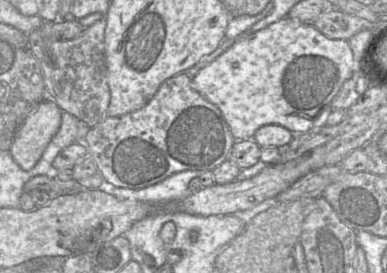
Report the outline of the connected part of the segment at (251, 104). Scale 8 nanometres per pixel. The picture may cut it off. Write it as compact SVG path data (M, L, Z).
M285 17L256 33L234 38L237 39L237 41L232 47L216 58L208 66L201 69L192 78L192 87L209 102L213 103L220 109L236 141L253 139L256 131L260 127L268 124L281 125L290 130L291 133L305 133L309 131L315 126L314 123L316 119L324 110L331 110L331 101L338 94L343 83L355 73L355 61L353 59L349 42L343 39L328 39L319 32L312 23L305 23L297 19Z

